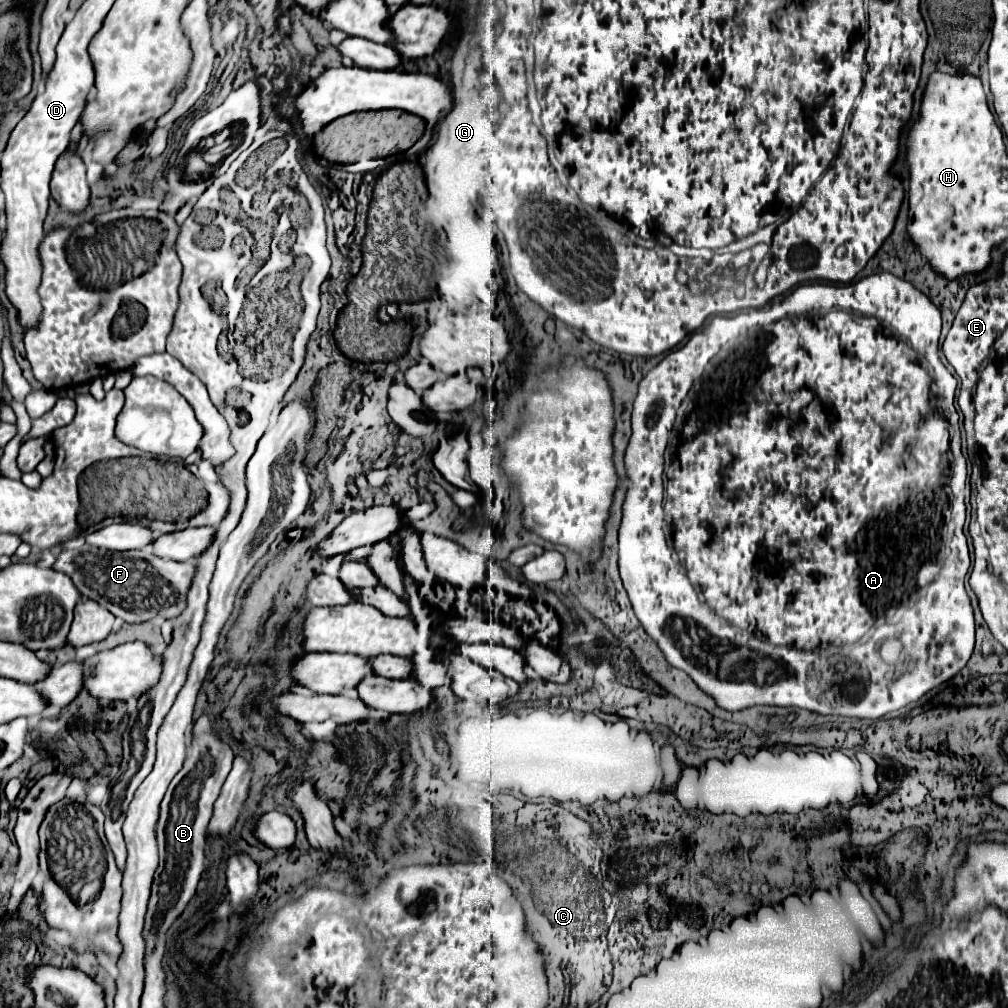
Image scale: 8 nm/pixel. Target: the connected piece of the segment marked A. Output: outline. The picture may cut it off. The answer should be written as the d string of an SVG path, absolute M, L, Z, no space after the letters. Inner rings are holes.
M876 273L876 275L864 277L858 283L850 283L850 285L808 283L808 285L796 287L788 297L782 299L782 303L774 303L774 305L768 305L768 307L766 305L764 308L756 310L744 307L740 311L718 313L718 315L706 317L706 321L698 327L698 331L692 331L690 339L684 343L686 351L690 351L694 361L696 359L702 361L702 363L698 363L698 365L702 365L702 369L700 369L702 373L700 375L678 375L678 373L684 373L684 369L690 367L690 365L688 365L688 361L686 363L680 361L682 367L670 367L672 365L672 351L670 351L640 381L638 395L636 395L636 401L634 401L634 411L632 411L632 437L630 437L630 445L628 445L628 451L626 451L626 469L628 469L628 479L630 479L632 485L630 485L626 501L624 501L624 517L622 517L620 524L620 577L640 625L656 641L656 645L662 649L668 665L688 673L692 677L692 681L702 691L706 691L706 695L710 695L720 709L742 711L742 709L752 707L752 705L778 705L778 707L802 707L802 709L816 711L816 713L822 713L822 715L842 715L842 717L856 717L856 719L878 719L878 717L882 717L882 715L886 715L890 711L898 711L900 707L918 701L930 689L934 689L936 685L940 685L940 683L948 681L950 677L954 677L968 663L968 659L972 655L972 649L974 649L974 617L972 617L970 597L968 597L968 593L964 589L964 575L970 569L969 549L968 545L966 545L966 537L964 537L963 531L966 517L964 499L967 463L961 450L959 415L954 405L956 379L954 379L954 376L948 371L946 366L942 365L942 361L938 357L936 339L940 337L940 327L942 327L942 319L940 319L938 307L922 291L918 291L912 283L908 283L904 279L898 279L892 273ZM668 445L670 445L670 467L666 469L668 471L666 503L670 505L668 507L670 509L668 511L670 513L670 517L668 517L670 521L666 521L666 511L664 511L664 505L662 505L662 501L664 501L664 479L662 479L662 473L664 473L664 451L668 449ZM732 651L736 651L738 655L732 657Z

